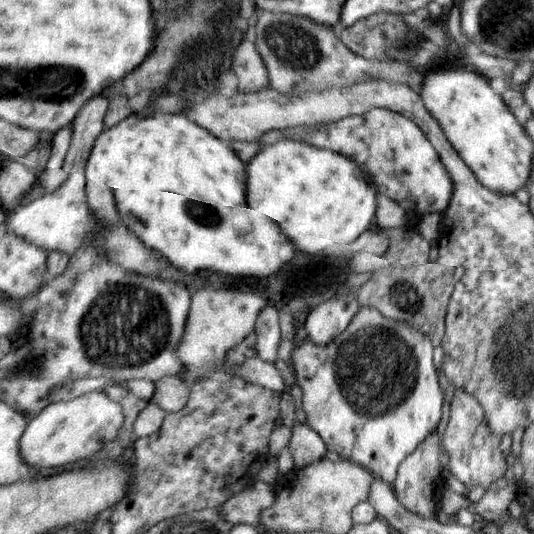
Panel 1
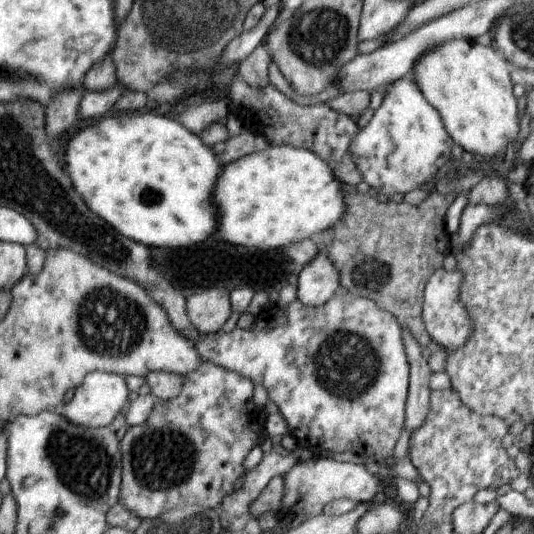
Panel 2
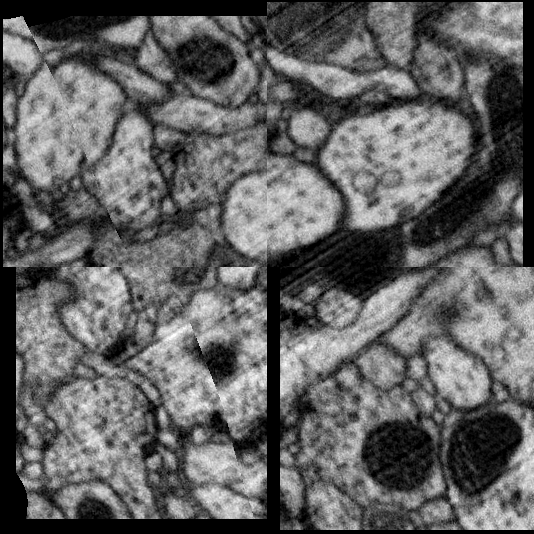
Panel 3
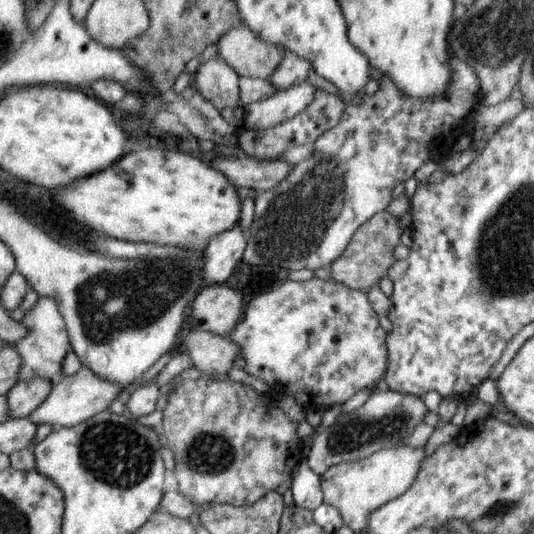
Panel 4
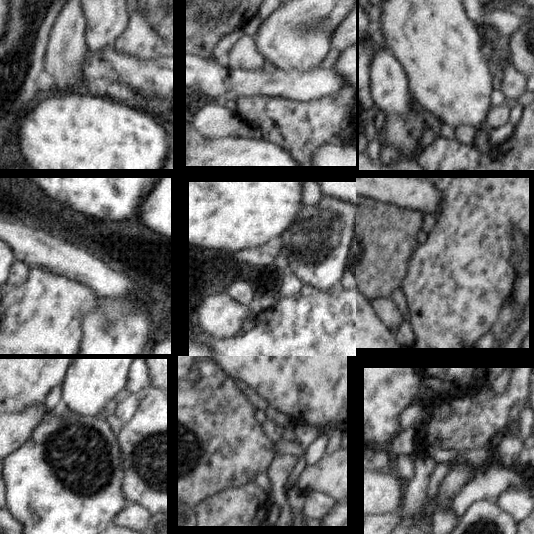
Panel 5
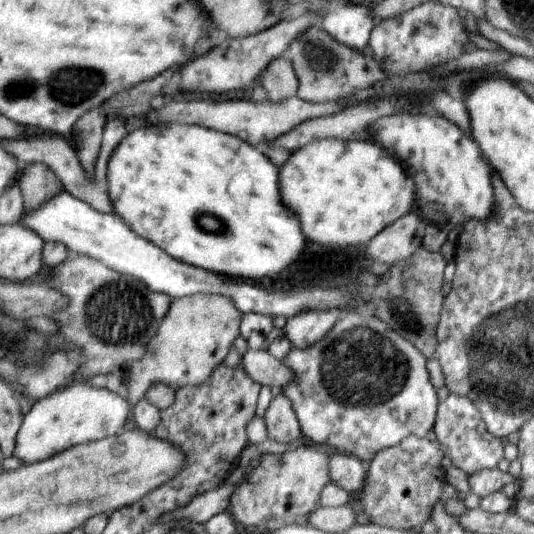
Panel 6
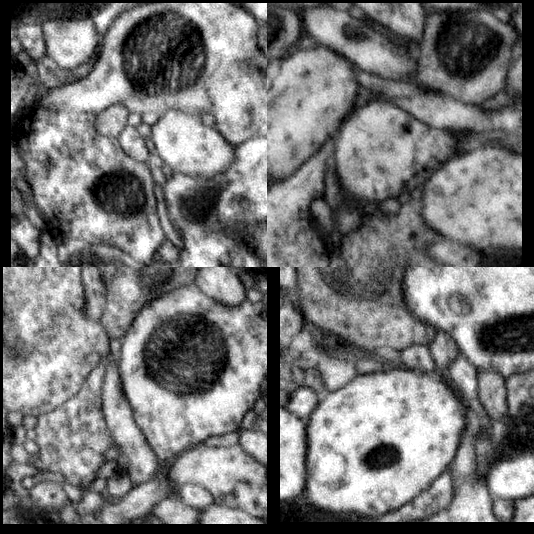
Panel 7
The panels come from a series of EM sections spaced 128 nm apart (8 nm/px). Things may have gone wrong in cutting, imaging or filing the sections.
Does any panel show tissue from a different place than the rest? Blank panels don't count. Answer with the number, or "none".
none

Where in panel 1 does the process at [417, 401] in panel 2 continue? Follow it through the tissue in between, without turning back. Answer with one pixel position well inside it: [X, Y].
[419, 484]

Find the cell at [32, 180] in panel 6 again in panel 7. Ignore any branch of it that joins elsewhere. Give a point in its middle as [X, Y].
[491, 388]

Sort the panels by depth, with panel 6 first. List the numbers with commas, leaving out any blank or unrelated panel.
6, 1, 7, 2, 3, 5, 4

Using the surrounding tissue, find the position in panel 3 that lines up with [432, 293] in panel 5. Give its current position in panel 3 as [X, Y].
[113, 297]

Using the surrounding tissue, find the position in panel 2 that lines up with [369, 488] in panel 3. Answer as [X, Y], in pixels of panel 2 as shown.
[202, 490]

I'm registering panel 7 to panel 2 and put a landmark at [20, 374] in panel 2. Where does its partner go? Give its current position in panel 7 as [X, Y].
[257, 110]

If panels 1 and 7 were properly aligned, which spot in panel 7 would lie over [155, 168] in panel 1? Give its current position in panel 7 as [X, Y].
[378, 427]

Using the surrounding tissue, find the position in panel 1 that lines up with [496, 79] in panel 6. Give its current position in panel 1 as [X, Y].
[470, 83]

